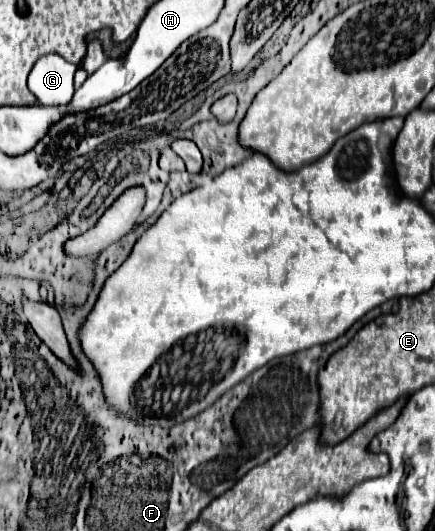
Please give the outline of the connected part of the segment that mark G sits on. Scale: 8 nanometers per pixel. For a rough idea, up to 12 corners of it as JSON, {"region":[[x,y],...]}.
{"region":[[44,55],[28,75],[42,105],[64,105],[80,65]]}

